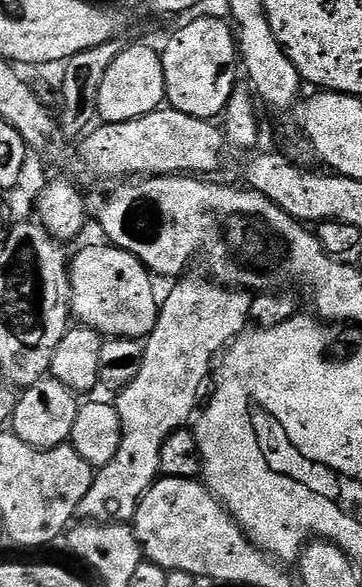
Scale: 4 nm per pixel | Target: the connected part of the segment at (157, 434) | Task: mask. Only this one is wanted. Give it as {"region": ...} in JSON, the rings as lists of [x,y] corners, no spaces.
{"region":[[[179,277],[171,285],[175,286],[164,294],[158,307],[156,328],[144,339],[140,372],[136,372],[136,380],[132,380],[117,391],[116,405],[122,429],[120,448],[116,448],[116,456],[112,456],[112,460],[108,460],[108,464],[104,464],[95,473],[92,488],[88,488],[88,496],[80,500],[77,513],[79,519],[93,520],[98,524],[133,523],[140,500],[154,487],[160,477],[164,440],[168,440],[172,432],[183,429],[195,417],[200,406],[198,393],[205,382],[207,385],[216,359],[247,329],[252,301],[249,293],[238,288],[227,288],[214,280],[209,282],[206,278],[190,277]]]}

